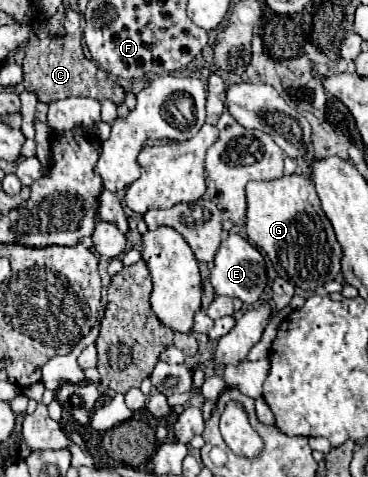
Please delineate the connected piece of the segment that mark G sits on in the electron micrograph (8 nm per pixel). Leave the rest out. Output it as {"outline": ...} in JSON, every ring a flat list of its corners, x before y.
{"outline":[[283,175,273,181,249,181,247,183,247,221,249,239,267,253,279,277,303,291,317,291,325,281,331,281,341,271,341,245,335,239,333,227,321,211,315,183,303,175]]}

